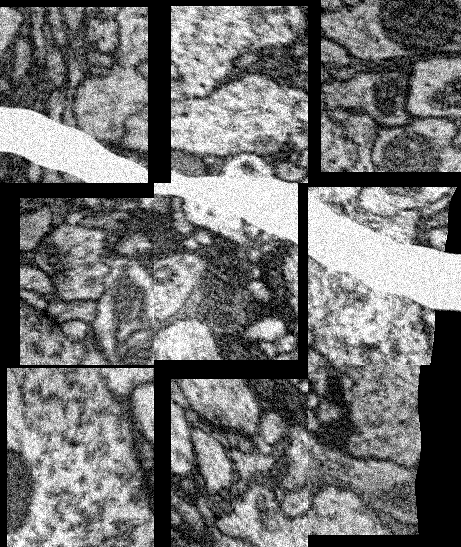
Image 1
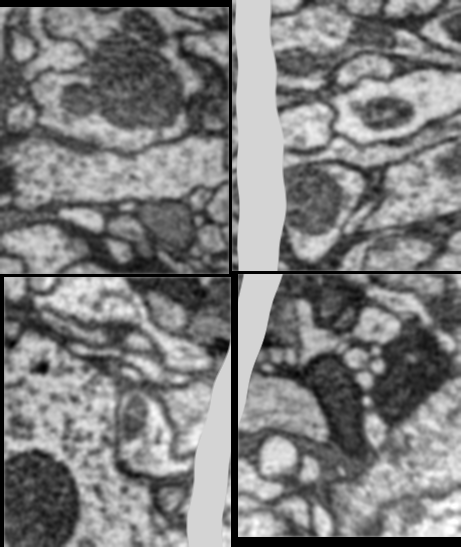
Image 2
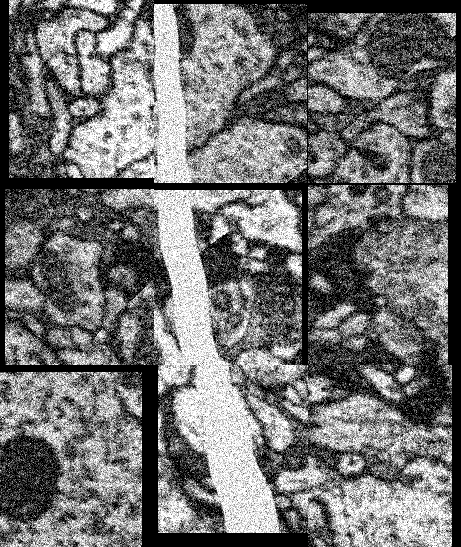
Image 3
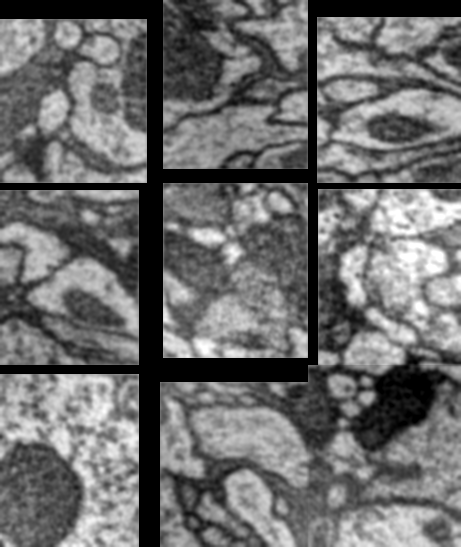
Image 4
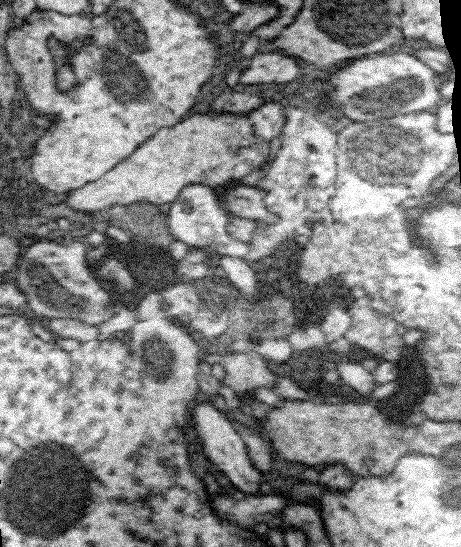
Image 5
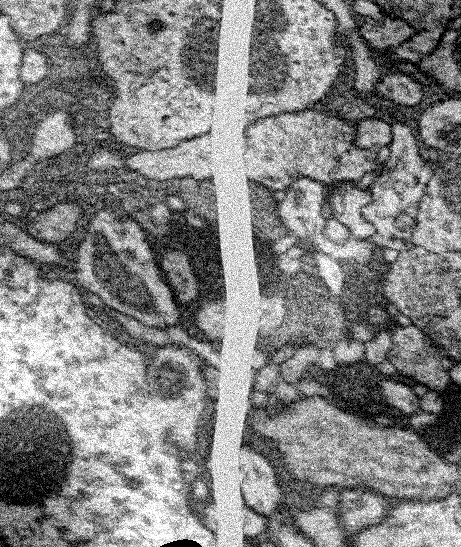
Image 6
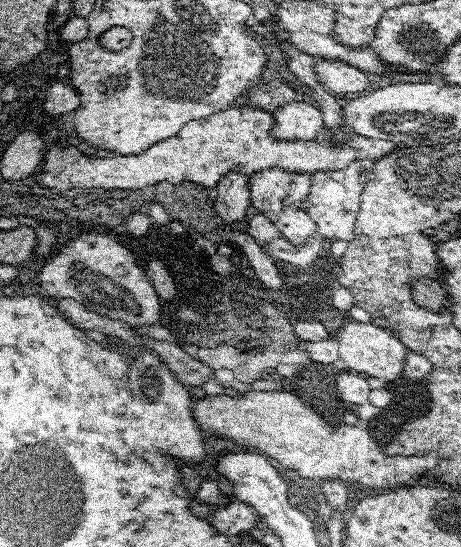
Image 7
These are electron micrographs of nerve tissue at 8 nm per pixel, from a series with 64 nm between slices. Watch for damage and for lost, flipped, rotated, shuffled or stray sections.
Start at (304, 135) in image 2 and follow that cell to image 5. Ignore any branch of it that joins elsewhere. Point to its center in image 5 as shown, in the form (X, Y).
(268, 122)

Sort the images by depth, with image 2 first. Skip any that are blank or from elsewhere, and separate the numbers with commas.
2, 4, 7, 6, 5, 3, 1

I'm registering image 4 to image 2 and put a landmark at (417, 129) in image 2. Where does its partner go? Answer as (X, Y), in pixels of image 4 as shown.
(413, 146)

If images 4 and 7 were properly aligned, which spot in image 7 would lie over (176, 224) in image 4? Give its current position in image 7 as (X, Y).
(172, 223)

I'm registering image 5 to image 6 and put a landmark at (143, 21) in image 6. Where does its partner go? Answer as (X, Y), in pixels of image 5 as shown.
(50, 42)

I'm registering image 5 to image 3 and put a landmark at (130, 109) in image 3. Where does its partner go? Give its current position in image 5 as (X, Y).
(99, 117)

